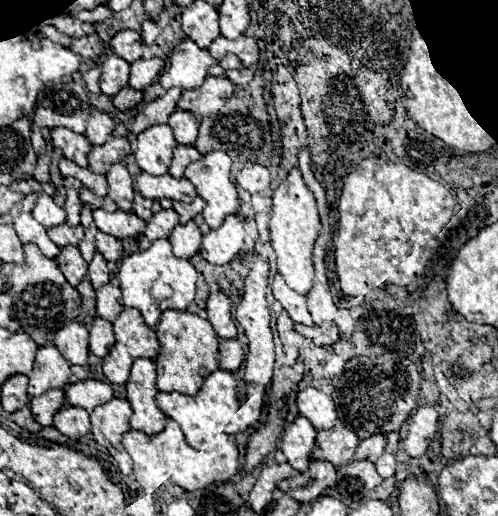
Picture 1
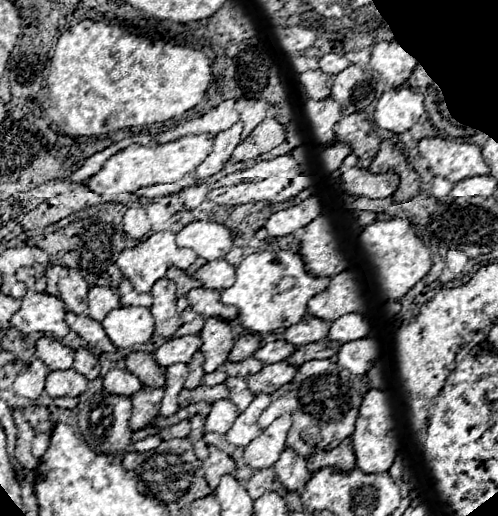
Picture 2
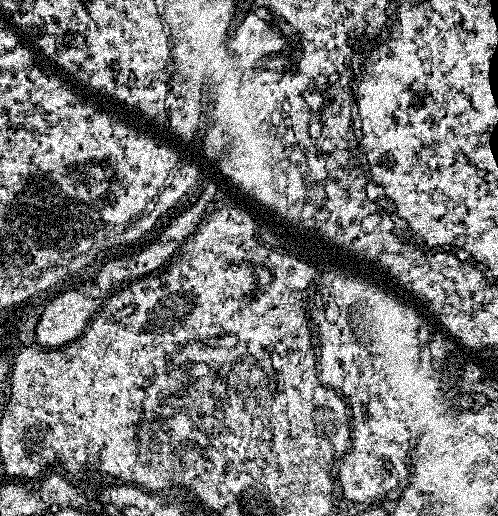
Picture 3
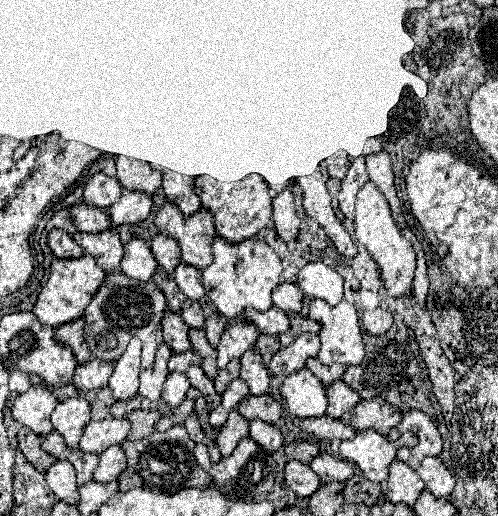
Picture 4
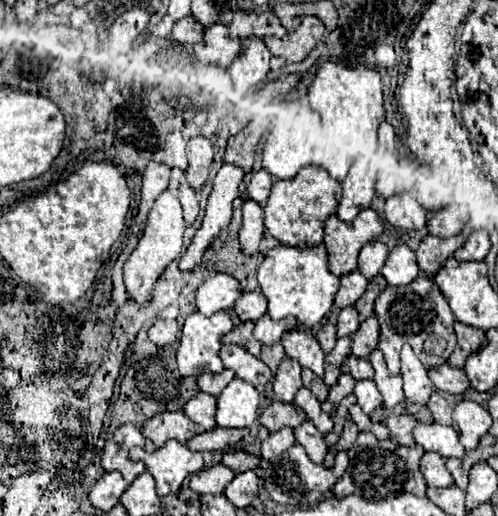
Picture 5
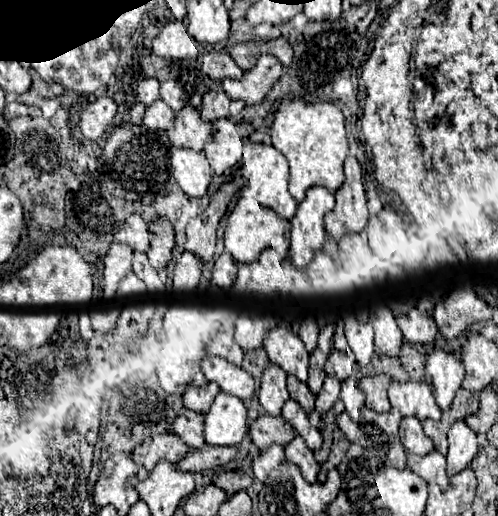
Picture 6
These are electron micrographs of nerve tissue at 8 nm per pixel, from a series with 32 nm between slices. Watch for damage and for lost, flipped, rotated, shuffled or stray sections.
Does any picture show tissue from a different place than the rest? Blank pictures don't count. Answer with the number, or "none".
3

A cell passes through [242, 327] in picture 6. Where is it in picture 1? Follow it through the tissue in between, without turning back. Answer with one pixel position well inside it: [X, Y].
[162, 224]

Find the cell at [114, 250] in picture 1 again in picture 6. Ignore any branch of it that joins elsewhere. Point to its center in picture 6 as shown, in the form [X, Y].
[309, 333]

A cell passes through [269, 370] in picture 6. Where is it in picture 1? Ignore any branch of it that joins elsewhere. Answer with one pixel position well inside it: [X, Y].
[119, 184]

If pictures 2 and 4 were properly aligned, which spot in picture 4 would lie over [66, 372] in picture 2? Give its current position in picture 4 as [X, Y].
[308, 472]

